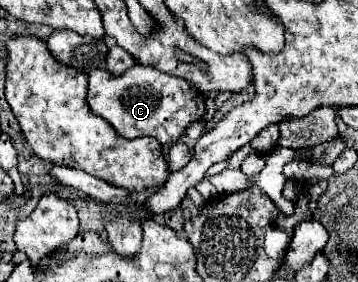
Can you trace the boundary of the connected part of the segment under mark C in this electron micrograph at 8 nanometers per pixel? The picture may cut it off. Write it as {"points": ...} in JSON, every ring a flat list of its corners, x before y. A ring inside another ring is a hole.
{"points":[[134,65,120,77,110,75,106,69,92,71,86,101,92,113,106,119,118,135,126,139,148,135,162,145,178,141,186,127,204,115,204,97,190,81,142,65]]}

